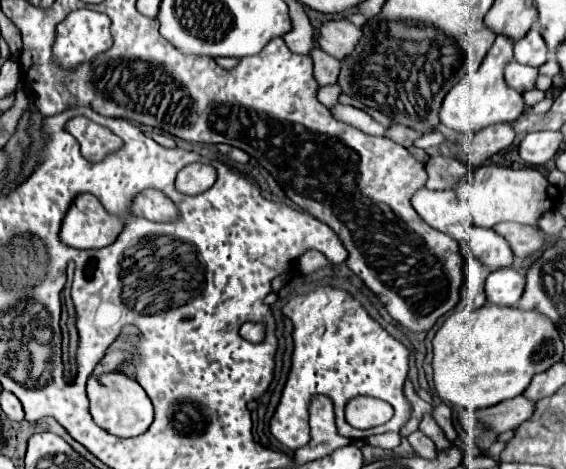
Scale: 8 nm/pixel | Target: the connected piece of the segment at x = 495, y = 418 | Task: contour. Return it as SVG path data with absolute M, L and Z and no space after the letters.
M516 396L496 406L482 408L476 412L476 418L496 432L506 432L518 428L524 420L528 420L532 416L532 410L536 410L536 402L528 400L526 396Z

